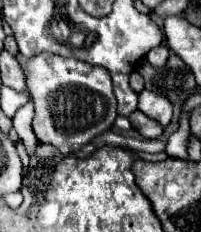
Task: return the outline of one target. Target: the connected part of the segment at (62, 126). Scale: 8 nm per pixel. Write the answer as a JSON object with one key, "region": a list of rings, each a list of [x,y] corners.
{"region":[[[42,52],[30,60],[18,60],[26,74],[26,86],[36,106],[32,128],[40,142],[48,142],[62,154],[70,154],[72,150],[88,144],[94,136],[112,128],[118,114],[108,70],[48,52]]]}

